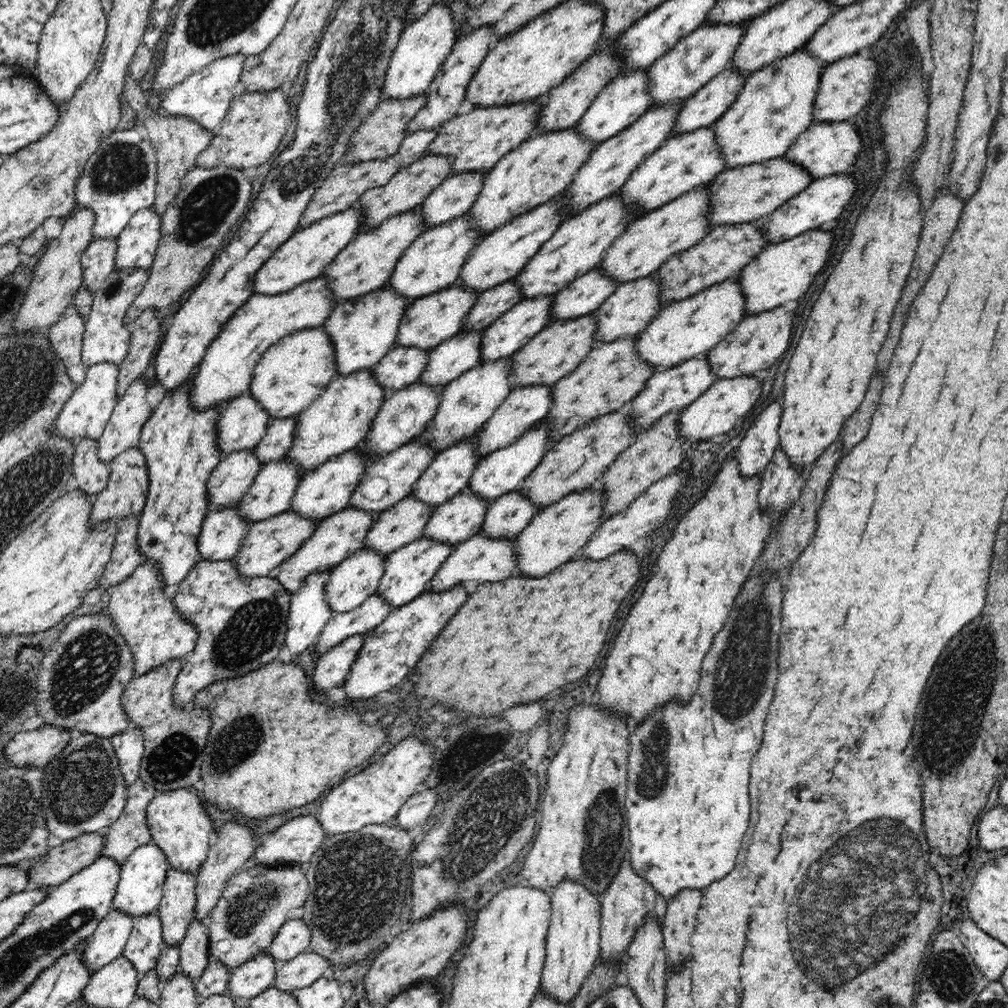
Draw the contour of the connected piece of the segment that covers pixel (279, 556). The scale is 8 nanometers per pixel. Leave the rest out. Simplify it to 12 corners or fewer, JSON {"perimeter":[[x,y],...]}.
{"perimeter":[[288,509],[256,521],[232,560],[268,576],[322,520]]}

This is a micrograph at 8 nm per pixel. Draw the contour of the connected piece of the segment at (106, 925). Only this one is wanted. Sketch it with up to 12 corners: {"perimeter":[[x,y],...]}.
{"perimeter":[[112,908],[84,948],[96,972],[122,955],[134,918]]}

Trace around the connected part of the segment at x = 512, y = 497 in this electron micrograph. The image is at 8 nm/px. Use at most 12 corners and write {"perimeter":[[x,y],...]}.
{"perimeter":[[520,489],[492,500],[481,532],[514,538],[541,509]]}

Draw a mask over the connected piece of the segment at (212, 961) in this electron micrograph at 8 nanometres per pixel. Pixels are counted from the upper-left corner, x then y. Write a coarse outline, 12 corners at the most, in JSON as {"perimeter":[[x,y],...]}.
{"perimeter":[[210,957],[195,982],[201,998],[222,994],[234,969]]}

